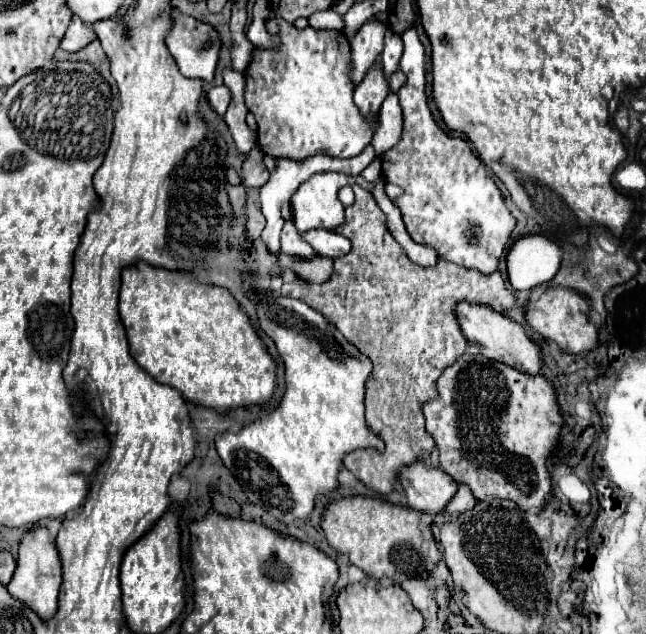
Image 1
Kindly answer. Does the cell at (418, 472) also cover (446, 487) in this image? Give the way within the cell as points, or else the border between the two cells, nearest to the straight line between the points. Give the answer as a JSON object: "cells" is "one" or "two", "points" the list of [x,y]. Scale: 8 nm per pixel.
{"cells":"one","points":[[433,477]]}

